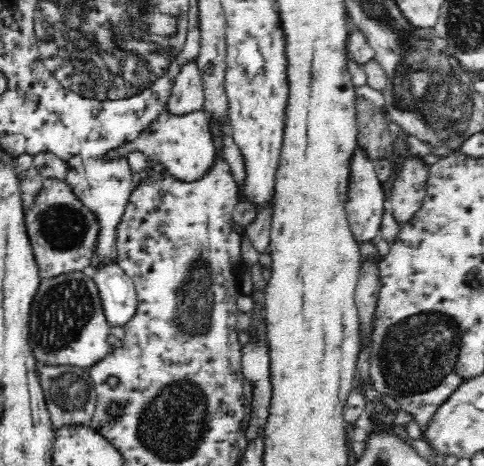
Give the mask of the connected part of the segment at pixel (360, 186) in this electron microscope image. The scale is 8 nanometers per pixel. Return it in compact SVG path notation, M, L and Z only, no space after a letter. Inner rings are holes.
M360 147L354 151L350 168L349 202L344 207L346 208L349 227L356 243L372 243L373 238L376 238L376 234L379 234L382 217L388 207L387 186L378 179L373 161L368 158L366 152Z

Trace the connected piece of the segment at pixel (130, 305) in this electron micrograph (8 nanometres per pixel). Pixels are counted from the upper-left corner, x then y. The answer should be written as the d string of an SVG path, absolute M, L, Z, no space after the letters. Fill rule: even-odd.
M116 259L100 262L89 271L97 284L107 321L112 327L123 327L137 310L133 280L120 268Z

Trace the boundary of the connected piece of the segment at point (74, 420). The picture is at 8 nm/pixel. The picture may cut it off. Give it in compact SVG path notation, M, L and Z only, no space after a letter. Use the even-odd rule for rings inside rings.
M42 364L38 367L39 379L43 388L46 404L51 416L53 427L57 431L64 424L84 424L92 420L95 411L97 392L94 381L89 373L90 366L70 366L56 364L50 366Z

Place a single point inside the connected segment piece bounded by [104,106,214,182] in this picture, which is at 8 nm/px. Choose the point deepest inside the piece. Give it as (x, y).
(182, 143)

